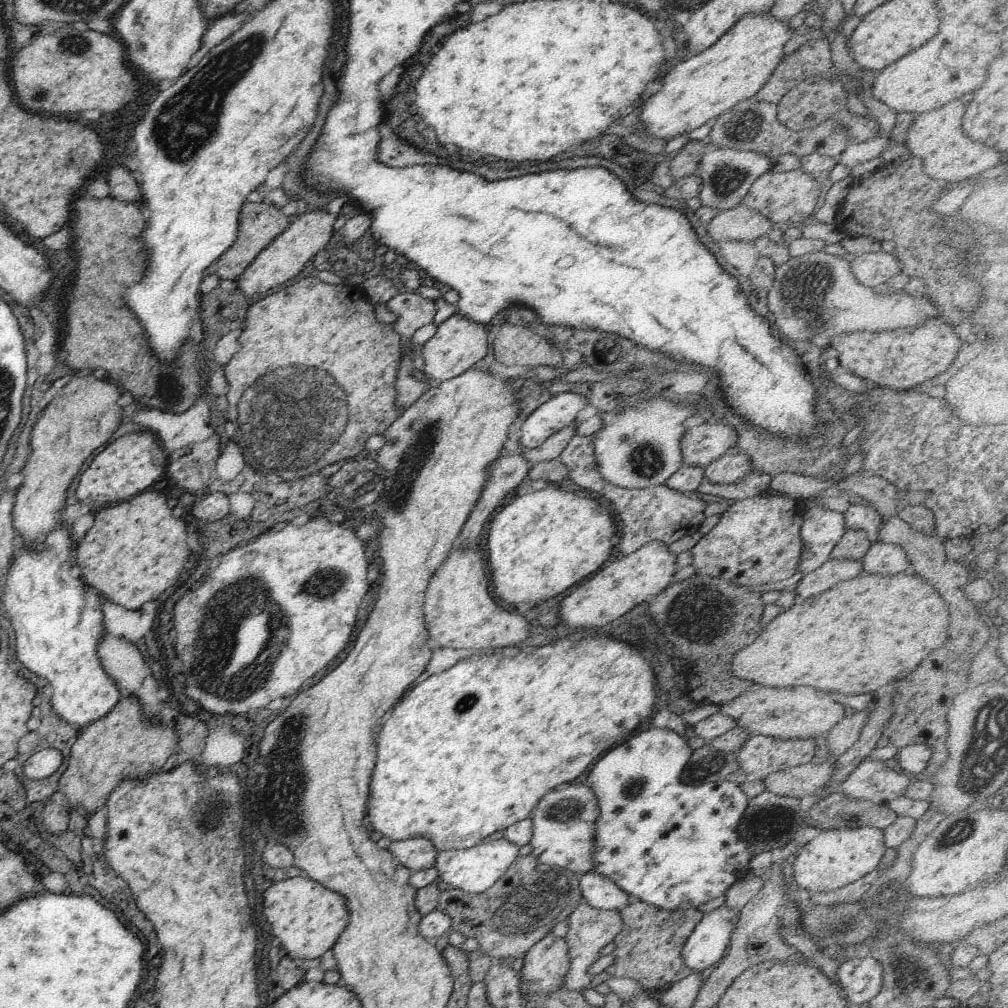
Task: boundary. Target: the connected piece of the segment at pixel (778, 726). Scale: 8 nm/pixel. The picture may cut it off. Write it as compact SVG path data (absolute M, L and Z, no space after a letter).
M756 688L747 690L722 705L724 716L736 720L736 726L748 730L751 735L774 736L781 740L813 739L828 736L830 730L849 714L832 696L812 688Z

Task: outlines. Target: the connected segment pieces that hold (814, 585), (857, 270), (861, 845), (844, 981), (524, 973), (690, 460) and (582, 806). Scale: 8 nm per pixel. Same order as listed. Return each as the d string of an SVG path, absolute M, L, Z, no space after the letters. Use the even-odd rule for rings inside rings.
M832 558L799 580L796 584L798 602L812 598L816 594L822 594L824 590L834 588L839 582L852 580L863 572L861 560L834 560Z
M869 252L850 260L850 270L854 272L854 276L860 284L878 286L901 274L903 264L895 253Z
M872 825L826 828L821 834L807 842L795 857L794 882L800 888L809 890L810 893L838 890L879 868L884 860L882 856L887 849L882 828Z
M872 956L845 959L836 977L840 980L845 997L863 1005L876 998L884 986L882 964Z
M548 933L526 951L520 972L521 993L523 996L540 996L544 992L564 992L564 976L569 967L568 942L554 933Z
M703 423L687 429L680 442L683 464L707 467L737 444L734 427L724 423Z
M570 784L562 790L548 792L532 810L532 856L548 865L566 868L574 874L586 874L592 871L592 852L594 852L594 838L599 817L596 796L588 786ZM566 796L570 800L566 808Z

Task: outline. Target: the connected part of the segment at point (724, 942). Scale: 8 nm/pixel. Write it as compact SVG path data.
M725 905L702 916L682 948L685 965L702 973L714 968L729 948L739 914L736 908Z

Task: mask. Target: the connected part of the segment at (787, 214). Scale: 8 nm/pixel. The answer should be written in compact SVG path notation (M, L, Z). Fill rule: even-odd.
M802 168L794 169L788 172L776 173L768 171L762 174L752 188L748 190L748 194L744 196L742 202L750 208L760 212L762 216L771 220L775 227L780 227L786 220L786 223L798 222L802 216L812 216L820 210L820 206L824 206L824 202L828 200L828 194L832 190L832 186L824 188L826 184L819 184L814 175L804 172Z

